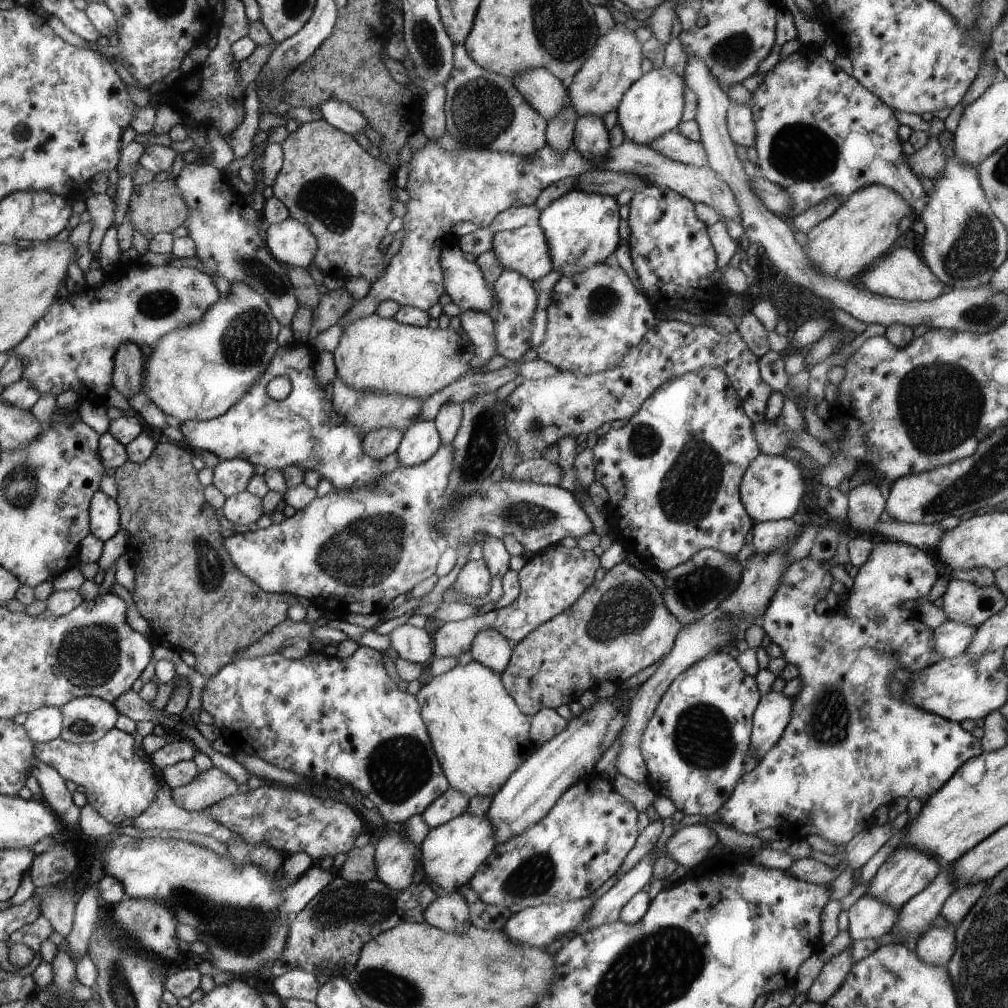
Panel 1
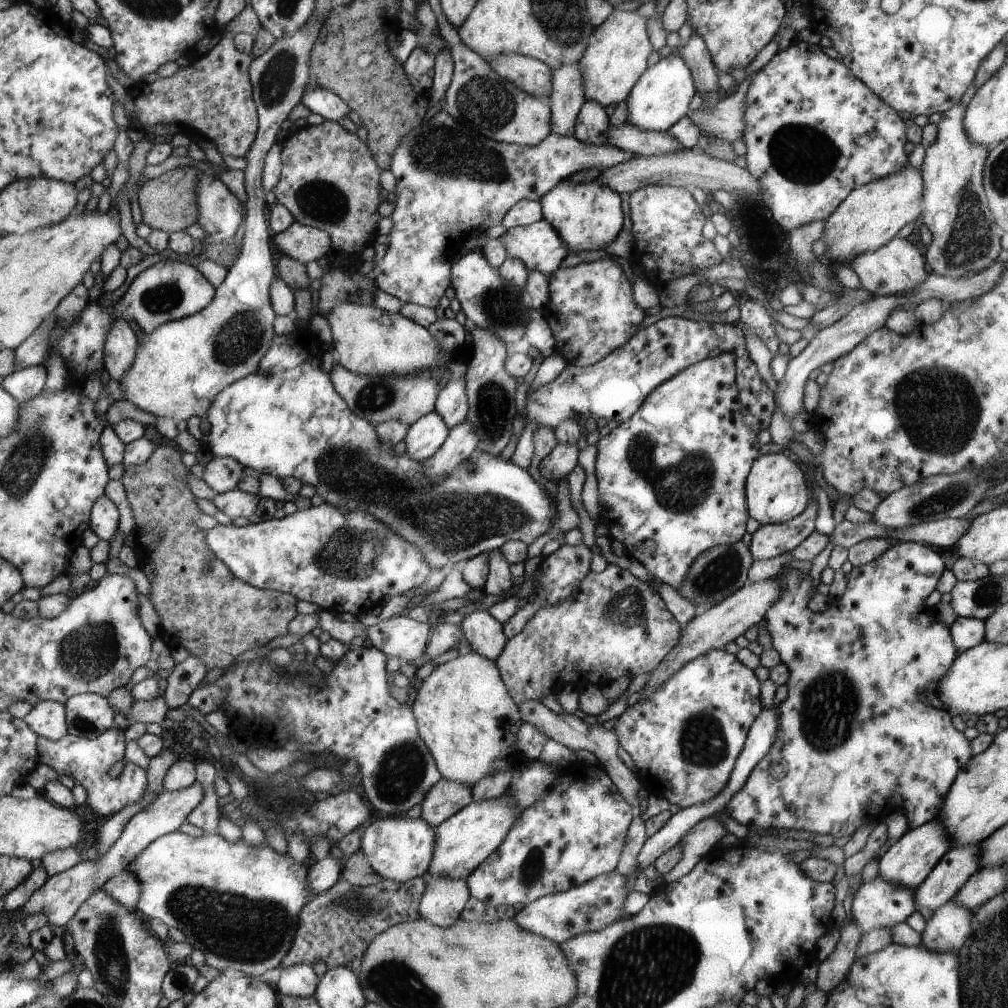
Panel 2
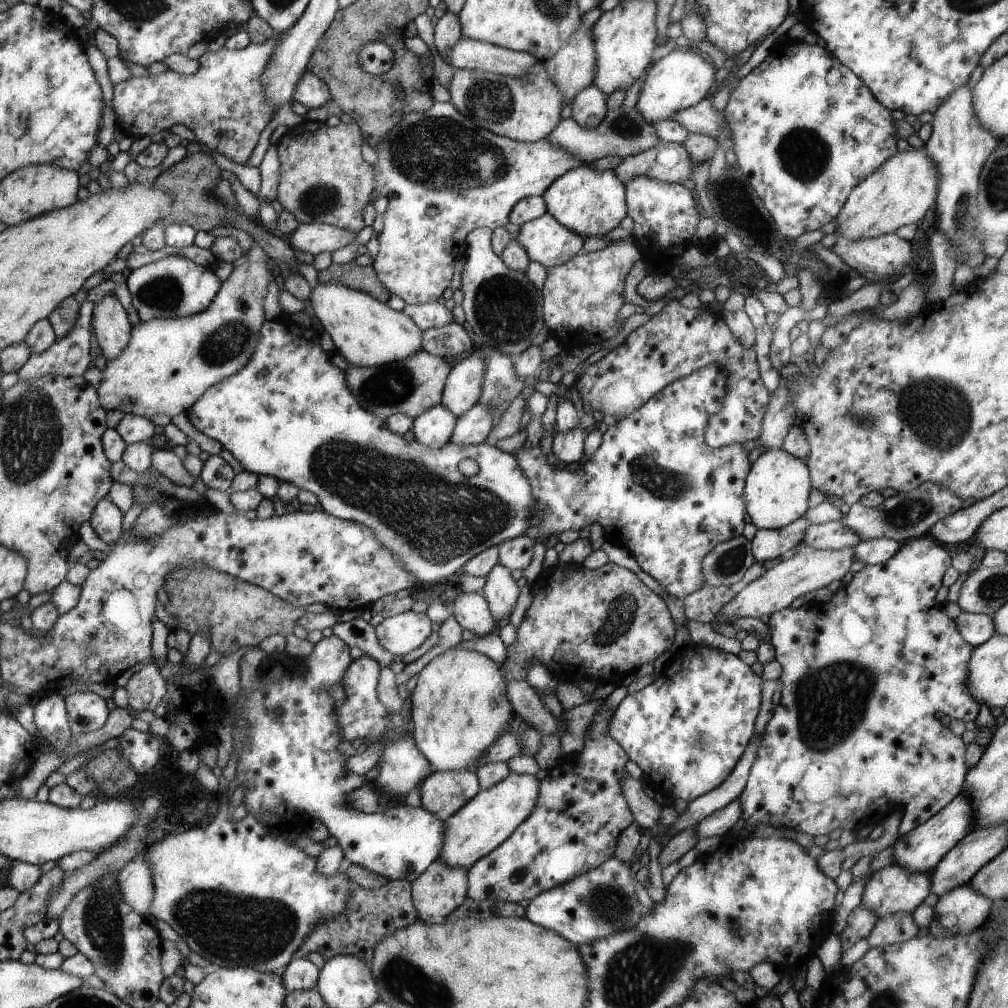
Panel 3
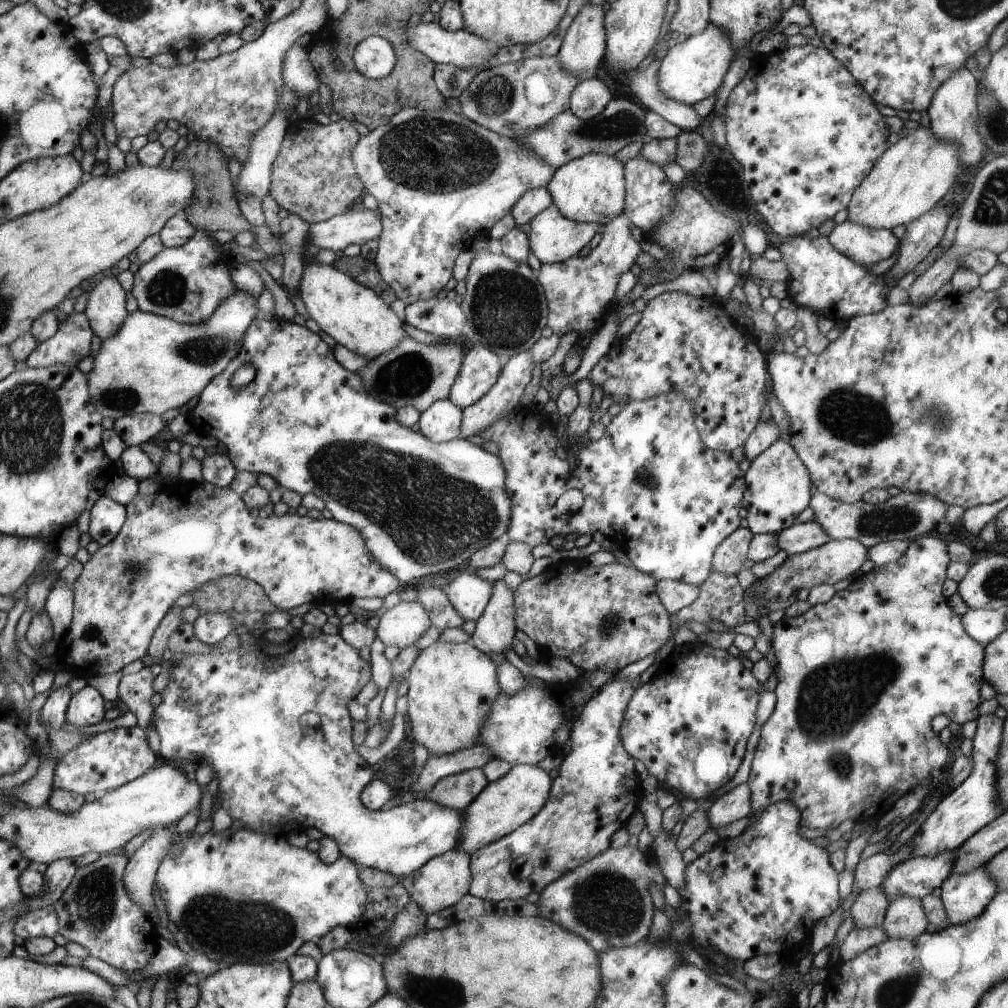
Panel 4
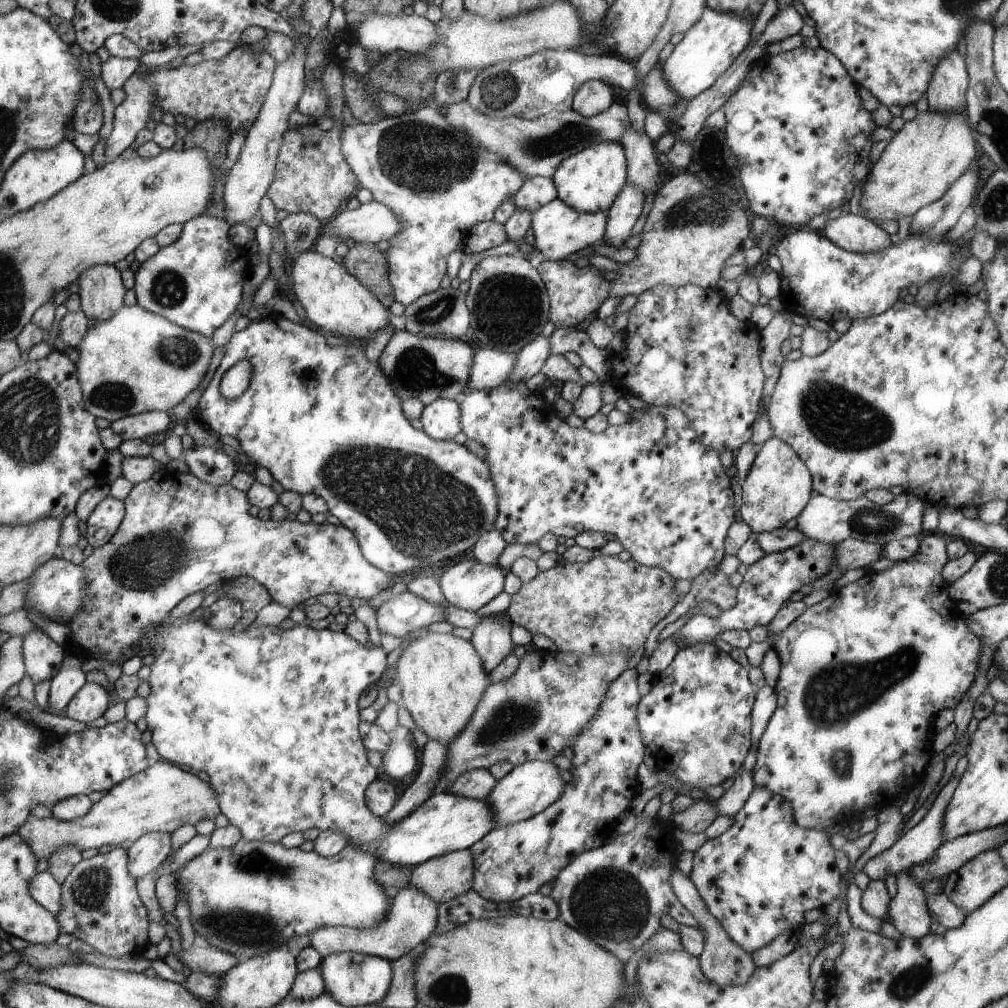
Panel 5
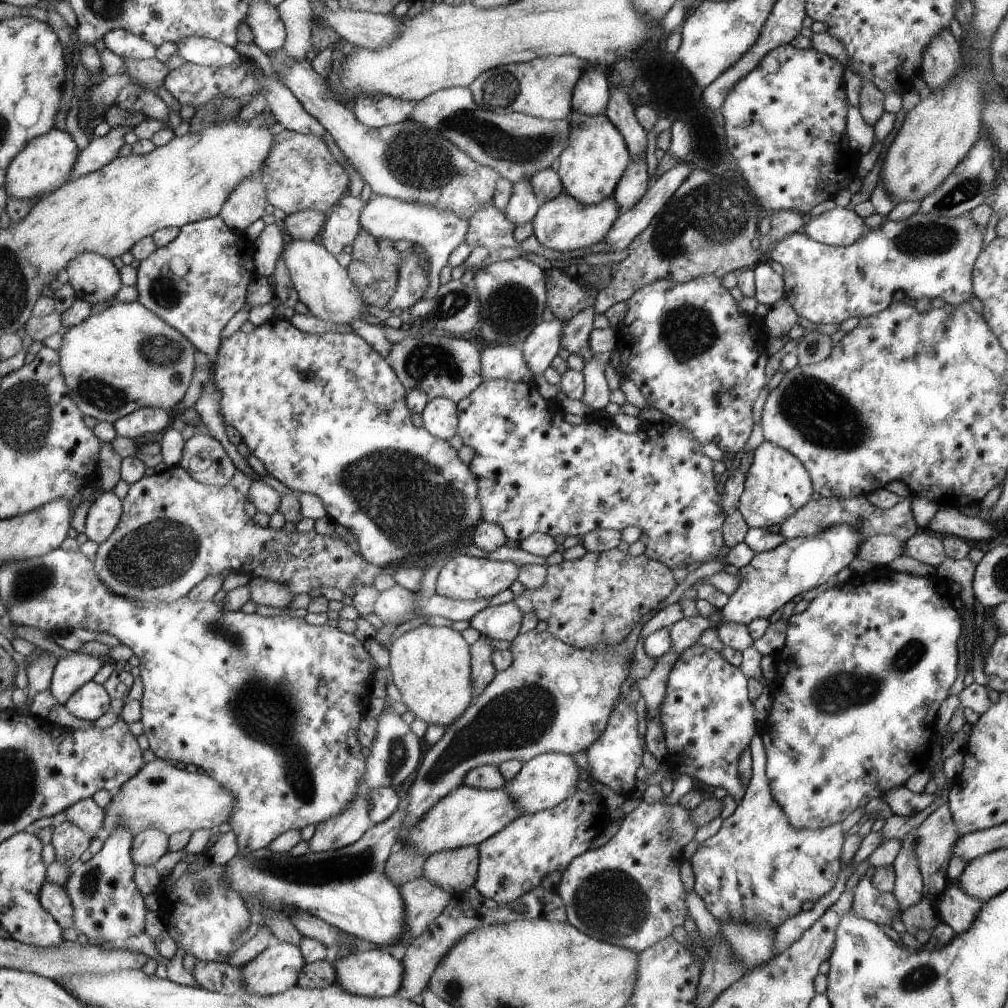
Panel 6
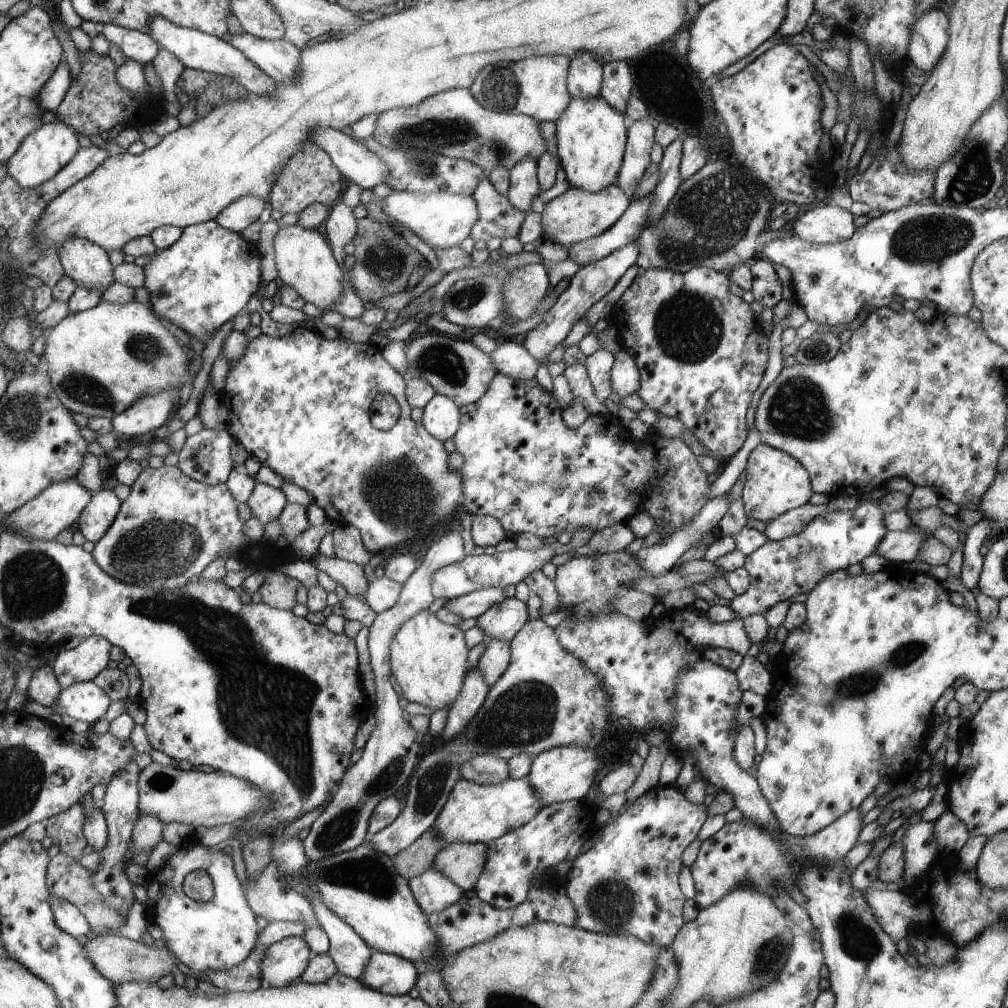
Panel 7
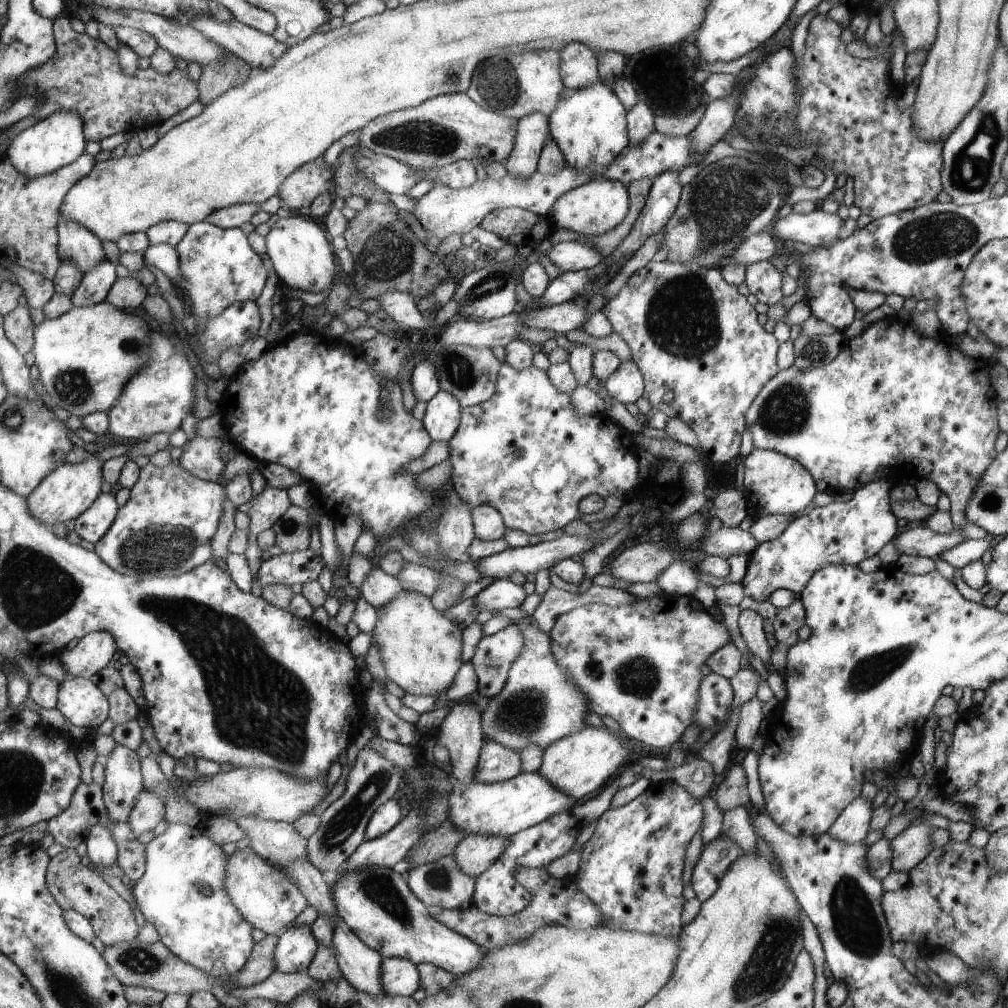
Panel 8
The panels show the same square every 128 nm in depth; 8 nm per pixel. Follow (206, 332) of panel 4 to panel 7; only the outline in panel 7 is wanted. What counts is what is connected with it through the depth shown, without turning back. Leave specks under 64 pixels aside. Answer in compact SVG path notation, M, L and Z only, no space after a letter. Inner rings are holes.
M101 301L95 308L86 310L85 312L78 312L77 314L68 314L61 322L57 323L55 328L51 328L47 331L46 336L46 348L43 352L45 360L47 360L47 367L49 368L49 376L51 376L51 384L53 388L57 390L57 396L61 398L61 402L64 402L65 406L72 412L79 412L87 417L101 417L113 420L117 418L117 414L123 414L125 410L129 408L137 400L144 396L153 396L157 394L159 390L165 390L165 388L180 388L184 383L187 373L187 360L186 354L183 352L181 346L179 346L175 337L166 328L162 326L159 318L155 316L152 309L145 303L139 303L135 301L125 302L125 304L113 304L110 302Z

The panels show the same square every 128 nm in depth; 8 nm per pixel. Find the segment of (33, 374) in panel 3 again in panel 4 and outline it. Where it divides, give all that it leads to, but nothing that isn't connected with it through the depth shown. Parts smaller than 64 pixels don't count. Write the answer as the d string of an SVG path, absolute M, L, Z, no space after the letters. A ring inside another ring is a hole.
M71 313L55 336L38 344L26 365L40 368L64 363L77 367L83 358L90 356L91 340L95 335L84 313Z

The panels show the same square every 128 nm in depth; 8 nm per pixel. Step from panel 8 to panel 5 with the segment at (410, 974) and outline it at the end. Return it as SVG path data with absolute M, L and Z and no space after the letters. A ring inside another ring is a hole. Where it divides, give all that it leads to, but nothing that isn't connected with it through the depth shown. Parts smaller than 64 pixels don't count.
M350 951L332 953L323 958L319 969L324 981L324 991L347 1007L377 1003L385 997L392 983L392 962L372 955Z

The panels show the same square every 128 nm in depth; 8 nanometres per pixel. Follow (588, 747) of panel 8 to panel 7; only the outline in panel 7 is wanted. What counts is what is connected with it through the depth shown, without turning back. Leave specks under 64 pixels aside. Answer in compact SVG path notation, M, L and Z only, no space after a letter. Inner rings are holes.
M556 746L532 757L529 772L523 780L533 787L544 807L551 803L580 800L581 796L586 796L587 790L593 786L597 768L599 768L599 758L595 748Z

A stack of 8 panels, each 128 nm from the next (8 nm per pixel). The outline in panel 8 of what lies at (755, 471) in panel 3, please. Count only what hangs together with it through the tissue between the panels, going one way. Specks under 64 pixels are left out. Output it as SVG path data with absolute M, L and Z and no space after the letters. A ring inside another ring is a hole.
M753 449L744 459L744 498L751 514L790 516L801 510L815 494L813 478L795 459L776 451Z

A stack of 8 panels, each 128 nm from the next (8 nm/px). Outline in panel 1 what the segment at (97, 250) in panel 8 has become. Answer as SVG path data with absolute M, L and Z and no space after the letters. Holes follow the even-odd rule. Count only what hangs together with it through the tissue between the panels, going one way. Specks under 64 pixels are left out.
M123 342L116 354L114 388L128 399L141 390L141 350L138 344Z

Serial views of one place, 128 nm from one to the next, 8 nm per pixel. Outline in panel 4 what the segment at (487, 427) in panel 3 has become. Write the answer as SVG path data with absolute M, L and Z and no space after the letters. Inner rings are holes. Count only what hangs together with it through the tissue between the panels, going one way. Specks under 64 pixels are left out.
M530 349L522 351L514 357L506 358L498 380L491 386L491 389L479 401L467 406L463 410L460 438L478 435L486 426L490 426L493 421L502 418L508 411L511 411L518 404L519 398L523 395L523 391L526 390L534 365Z

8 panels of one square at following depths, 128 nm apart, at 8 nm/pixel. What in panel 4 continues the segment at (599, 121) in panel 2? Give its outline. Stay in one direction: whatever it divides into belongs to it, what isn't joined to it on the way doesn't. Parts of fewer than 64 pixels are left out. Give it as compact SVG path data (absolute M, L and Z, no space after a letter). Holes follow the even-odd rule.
M595 76L581 81L569 98L569 111L580 120L586 120L600 114L612 101L611 92Z

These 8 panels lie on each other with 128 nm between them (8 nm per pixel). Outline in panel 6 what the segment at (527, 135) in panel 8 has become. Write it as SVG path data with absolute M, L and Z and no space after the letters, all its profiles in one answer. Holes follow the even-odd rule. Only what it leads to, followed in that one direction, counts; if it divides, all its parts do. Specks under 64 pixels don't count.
M521 178L521 182L513 183L511 196L505 205L504 215L514 227L529 222L540 208L539 199L533 194L530 178Z

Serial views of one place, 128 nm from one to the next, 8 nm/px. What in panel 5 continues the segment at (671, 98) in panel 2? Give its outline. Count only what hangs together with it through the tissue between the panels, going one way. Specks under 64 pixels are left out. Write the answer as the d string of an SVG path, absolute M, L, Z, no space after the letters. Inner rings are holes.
M704 8L699 19L683 33L681 41L674 46L673 52L661 65L663 79L668 82L669 88L680 96L682 102L704 92L727 70L749 43L752 22L750 11L738 15Z

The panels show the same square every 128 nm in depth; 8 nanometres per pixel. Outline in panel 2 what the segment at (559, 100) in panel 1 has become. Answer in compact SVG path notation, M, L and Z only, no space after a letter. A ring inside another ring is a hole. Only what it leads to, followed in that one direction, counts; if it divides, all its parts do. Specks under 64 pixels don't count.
M497 54L496 57L485 60L501 78L516 84L521 90L532 94L535 98L548 98L552 85L551 69L540 60L520 54Z

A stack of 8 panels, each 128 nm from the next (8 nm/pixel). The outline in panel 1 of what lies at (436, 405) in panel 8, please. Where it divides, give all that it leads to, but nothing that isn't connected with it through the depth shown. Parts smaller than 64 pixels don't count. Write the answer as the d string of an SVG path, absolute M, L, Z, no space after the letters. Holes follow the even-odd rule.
M433 421L417 422L404 429L403 438L395 453L399 466L410 467L423 464L440 448L441 440Z

